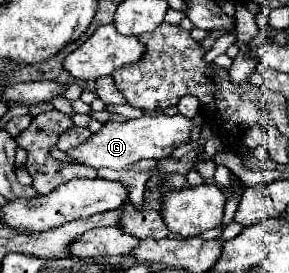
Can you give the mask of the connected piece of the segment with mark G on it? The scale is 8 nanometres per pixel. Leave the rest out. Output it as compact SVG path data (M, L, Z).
M157 114L157 116L141 116L137 120L129 120L129 122L105 122L101 126L99 132L93 132L89 136L87 142L69 148L67 156L73 158L73 162L77 164L87 164L93 166L95 170L99 168L111 168L111 170L131 170L133 164L141 162L141 160L159 160L165 156L171 156L173 148L177 148L181 142L189 140L189 132L191 132L193 120L175 114L175 116L165 116L165 114Z

